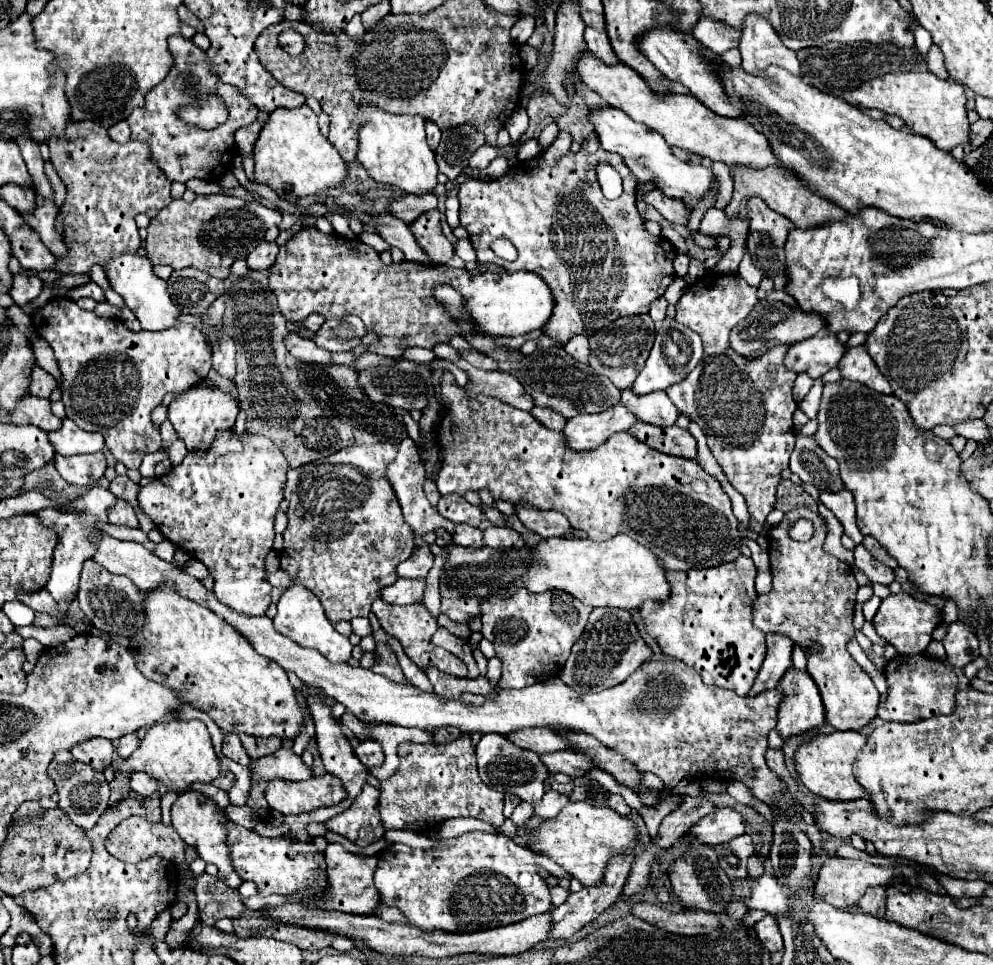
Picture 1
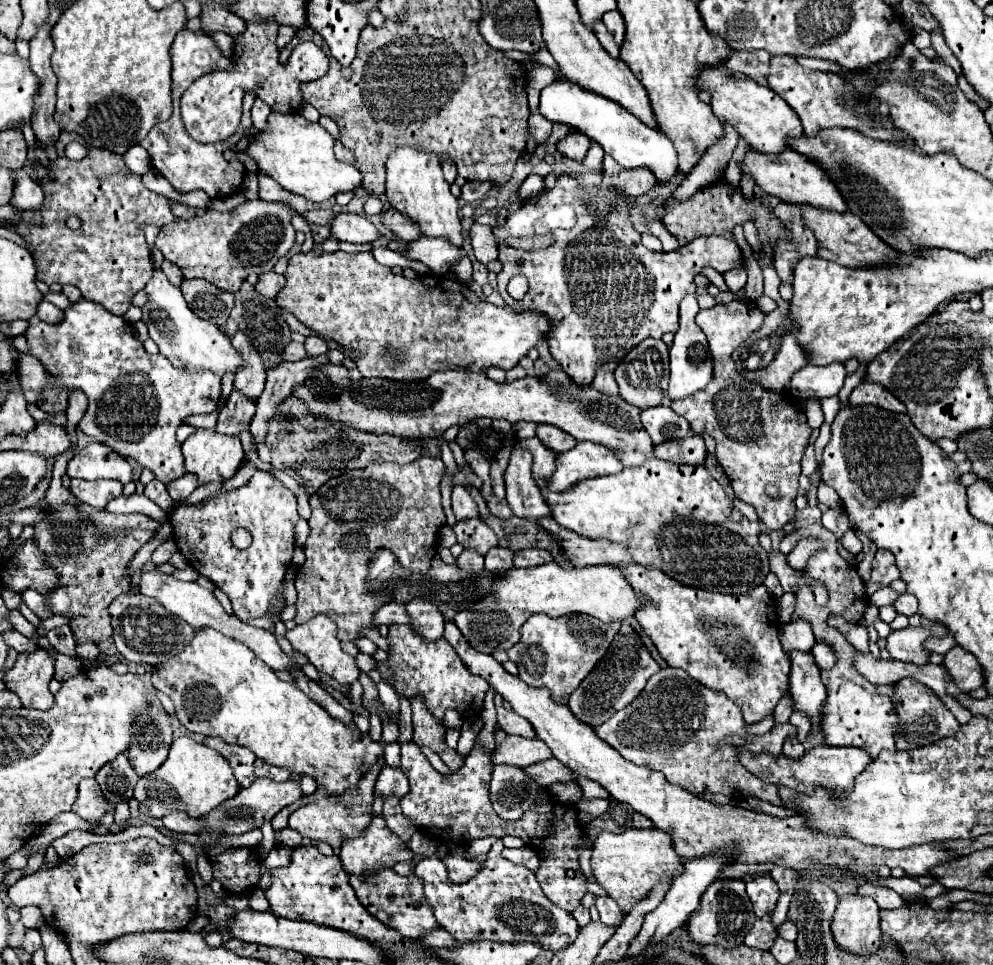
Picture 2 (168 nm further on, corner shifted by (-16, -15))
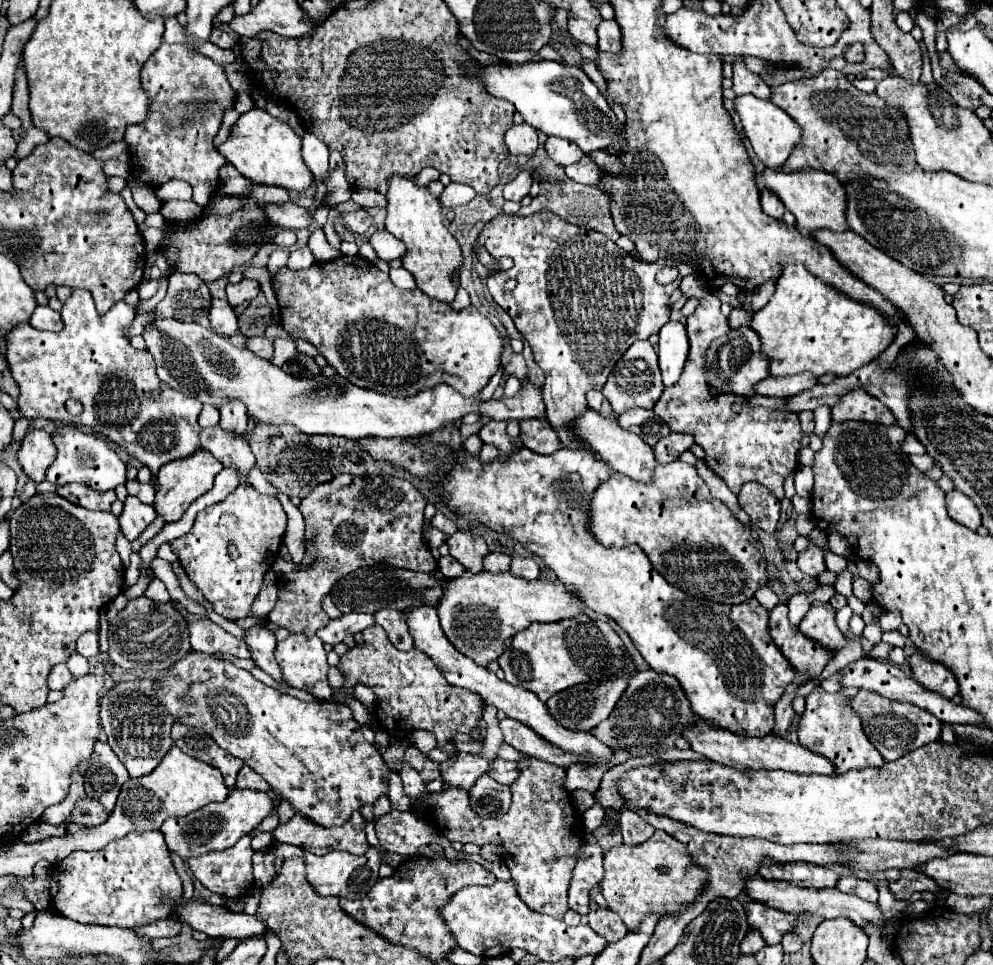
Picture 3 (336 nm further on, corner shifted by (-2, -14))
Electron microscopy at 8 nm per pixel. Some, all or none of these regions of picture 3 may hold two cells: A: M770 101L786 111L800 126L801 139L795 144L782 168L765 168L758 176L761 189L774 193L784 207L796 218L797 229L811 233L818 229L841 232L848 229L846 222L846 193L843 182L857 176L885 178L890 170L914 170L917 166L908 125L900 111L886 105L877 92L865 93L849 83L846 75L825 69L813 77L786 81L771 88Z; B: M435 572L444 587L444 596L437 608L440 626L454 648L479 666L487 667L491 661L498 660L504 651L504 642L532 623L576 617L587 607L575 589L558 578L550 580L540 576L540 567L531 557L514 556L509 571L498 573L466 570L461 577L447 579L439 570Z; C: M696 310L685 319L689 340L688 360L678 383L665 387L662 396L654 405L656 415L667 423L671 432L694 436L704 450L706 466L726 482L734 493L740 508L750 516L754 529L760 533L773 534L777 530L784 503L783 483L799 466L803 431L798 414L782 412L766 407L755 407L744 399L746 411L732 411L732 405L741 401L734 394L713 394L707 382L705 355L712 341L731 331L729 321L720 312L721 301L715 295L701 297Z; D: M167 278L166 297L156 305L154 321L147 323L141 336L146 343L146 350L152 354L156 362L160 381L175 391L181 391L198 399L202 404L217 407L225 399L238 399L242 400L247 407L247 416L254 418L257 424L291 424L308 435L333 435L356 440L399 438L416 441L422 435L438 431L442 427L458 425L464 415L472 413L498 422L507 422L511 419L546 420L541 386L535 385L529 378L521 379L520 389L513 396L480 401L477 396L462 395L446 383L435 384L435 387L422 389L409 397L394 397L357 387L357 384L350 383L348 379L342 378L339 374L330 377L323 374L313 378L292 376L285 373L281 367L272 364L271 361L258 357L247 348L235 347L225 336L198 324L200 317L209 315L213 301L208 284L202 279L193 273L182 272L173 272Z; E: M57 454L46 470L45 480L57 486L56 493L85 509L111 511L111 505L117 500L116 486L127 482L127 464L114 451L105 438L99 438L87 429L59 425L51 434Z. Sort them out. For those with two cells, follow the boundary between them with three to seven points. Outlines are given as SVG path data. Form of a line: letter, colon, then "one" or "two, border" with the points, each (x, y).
A: two, border (780, 168), (786, 171), (807, 167), (820, 168), (827, 172), (833, 172), (841, 183)
B: two, border (509, 570), (516, 575), (528, 579), (541, 576)
C: two, border (736, 495), (746, 482), (754, 480), (763, 484), (782, 502)
D: two, border (154, 313), (163, 317), (197, 322)
E: two, border (57, 486), (75, 481), (98, 490), (112, 490)

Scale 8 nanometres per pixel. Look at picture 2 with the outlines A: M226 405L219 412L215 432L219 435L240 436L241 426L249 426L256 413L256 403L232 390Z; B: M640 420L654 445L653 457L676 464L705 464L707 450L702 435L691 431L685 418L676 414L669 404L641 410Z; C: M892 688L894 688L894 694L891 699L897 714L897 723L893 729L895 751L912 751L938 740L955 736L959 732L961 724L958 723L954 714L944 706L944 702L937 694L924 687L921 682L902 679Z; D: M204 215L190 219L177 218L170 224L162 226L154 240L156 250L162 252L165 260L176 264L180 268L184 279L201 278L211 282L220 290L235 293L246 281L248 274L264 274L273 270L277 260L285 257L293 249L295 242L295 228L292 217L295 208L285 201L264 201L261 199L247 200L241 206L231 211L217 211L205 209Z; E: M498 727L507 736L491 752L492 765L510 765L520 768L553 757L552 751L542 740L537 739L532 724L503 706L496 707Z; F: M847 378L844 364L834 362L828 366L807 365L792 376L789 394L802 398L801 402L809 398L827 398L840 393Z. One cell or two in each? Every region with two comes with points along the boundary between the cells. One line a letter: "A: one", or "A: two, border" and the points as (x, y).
A: one
B: two, border (691, 431), (678, 439), (663, 441), (654, 445)
C: one
D: one
E: two, border (507, 735), (515, 734), (536, 739)
F: one

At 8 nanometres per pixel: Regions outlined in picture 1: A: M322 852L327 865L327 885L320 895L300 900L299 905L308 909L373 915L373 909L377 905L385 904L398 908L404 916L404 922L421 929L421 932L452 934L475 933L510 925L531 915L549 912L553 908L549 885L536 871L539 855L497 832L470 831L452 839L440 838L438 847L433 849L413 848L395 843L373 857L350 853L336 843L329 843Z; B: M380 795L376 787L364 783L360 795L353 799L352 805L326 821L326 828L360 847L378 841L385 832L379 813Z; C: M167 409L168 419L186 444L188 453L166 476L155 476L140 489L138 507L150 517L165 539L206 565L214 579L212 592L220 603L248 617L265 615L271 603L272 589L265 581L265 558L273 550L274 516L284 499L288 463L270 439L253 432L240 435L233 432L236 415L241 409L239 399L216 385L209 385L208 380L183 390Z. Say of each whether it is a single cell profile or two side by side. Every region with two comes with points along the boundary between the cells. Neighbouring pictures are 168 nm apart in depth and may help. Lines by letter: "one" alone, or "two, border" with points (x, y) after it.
A: two, border (377, 856), (372, 880), (381, 903)
B: one
C: two, border (232, 429), (219, 429), (207, 448), (188, 451)

